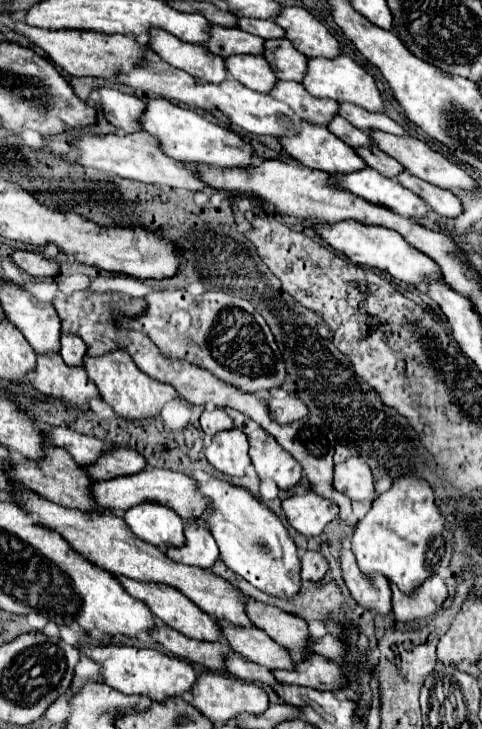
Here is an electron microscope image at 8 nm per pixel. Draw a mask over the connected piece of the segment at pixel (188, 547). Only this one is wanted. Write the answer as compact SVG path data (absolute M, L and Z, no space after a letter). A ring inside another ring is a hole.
M186 522L186 544L180 548L170 548L166 554L174 562L194 564L198 568L212 568L218 560L218 548L214 536L200 522Z

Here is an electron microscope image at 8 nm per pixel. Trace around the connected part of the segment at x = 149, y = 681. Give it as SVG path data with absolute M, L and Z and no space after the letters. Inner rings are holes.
M90 646L80 648L80 654L92 658L100 664L100 674L104 682L122 694L144 694L152 700L164 700L170 696L184 696L196 682L194 668L176 656L168 656L154 648L134 648L134 646Z

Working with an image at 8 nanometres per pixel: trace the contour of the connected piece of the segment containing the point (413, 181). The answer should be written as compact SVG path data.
M402 172L402 176L398 174L396 180L398 180L404 188L408 188L408 190L412 190L416 196L420 196L424 202L428 202L428 206L430 206L434 212L438 212L440 216L450 216L450 218L454 218L454 216L458 216L458 214L462 212L462 202L460 202L460 198L454 196L450 190L444 190L444 188L440 188L440 186L434 186L434 184L430 184L430 182L424 182L424 180L420 180L420 178L416 178L416 176L408 174L408 172Z

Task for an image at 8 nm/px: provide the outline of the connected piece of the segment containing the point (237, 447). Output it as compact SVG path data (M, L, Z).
M238 428L222 430L210 438L210 446L204 450L206 460L226 476L244 476L250 466L246 434Z

